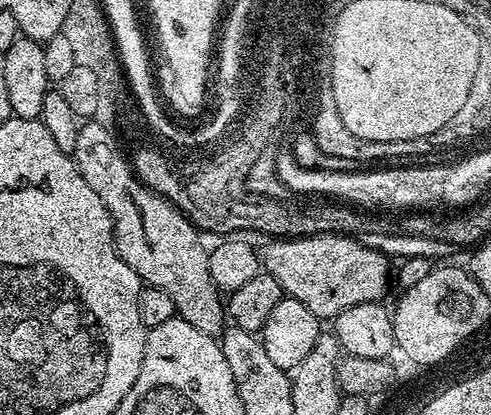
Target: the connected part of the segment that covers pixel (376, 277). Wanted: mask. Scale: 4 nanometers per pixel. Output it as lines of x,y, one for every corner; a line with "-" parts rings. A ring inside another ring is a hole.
326,234
300,238
277,238
269,242
265,252
263,248
264,271
279,281
284,295
294,296
296,300
303,302
303,306
307,306
307,310
311,310
311,314
319,318
338,316
343,310
351,306
359,306
363,302
378,303
382,299
381,295
389,288
389,276
391,280
389,263
391,263
389,256
347,235

